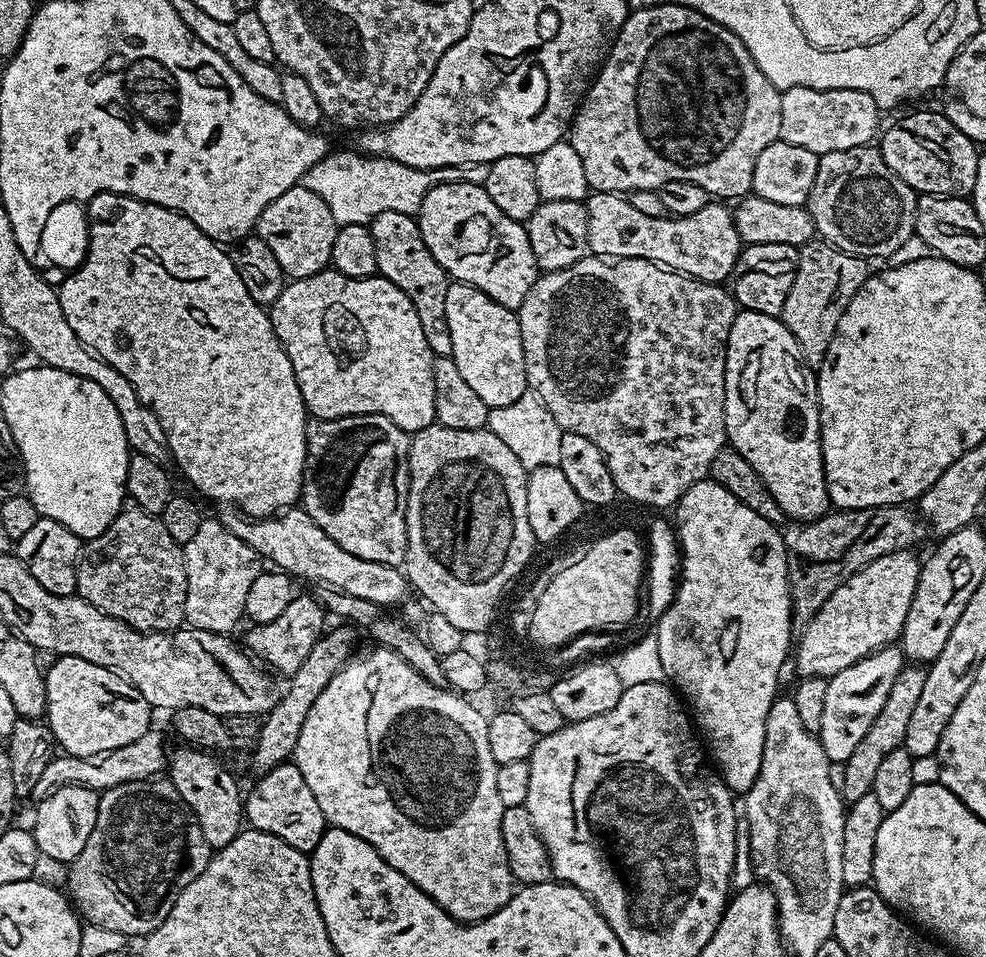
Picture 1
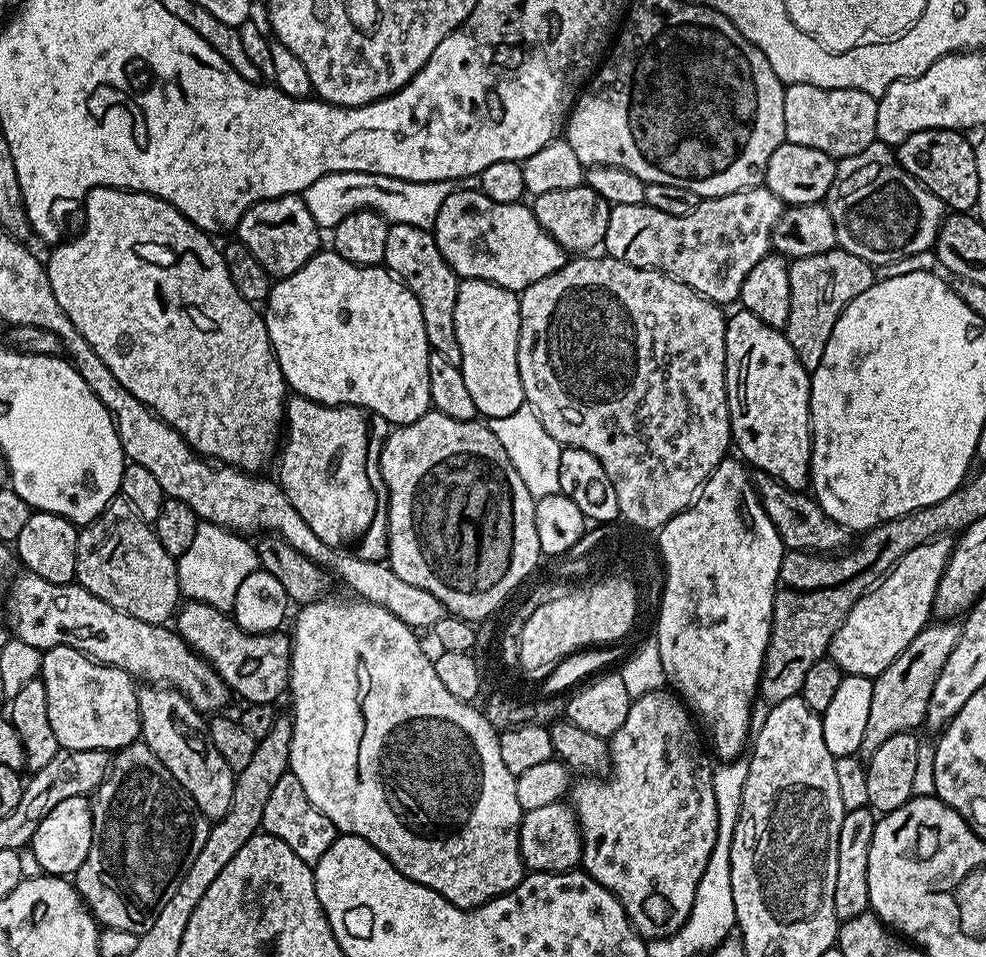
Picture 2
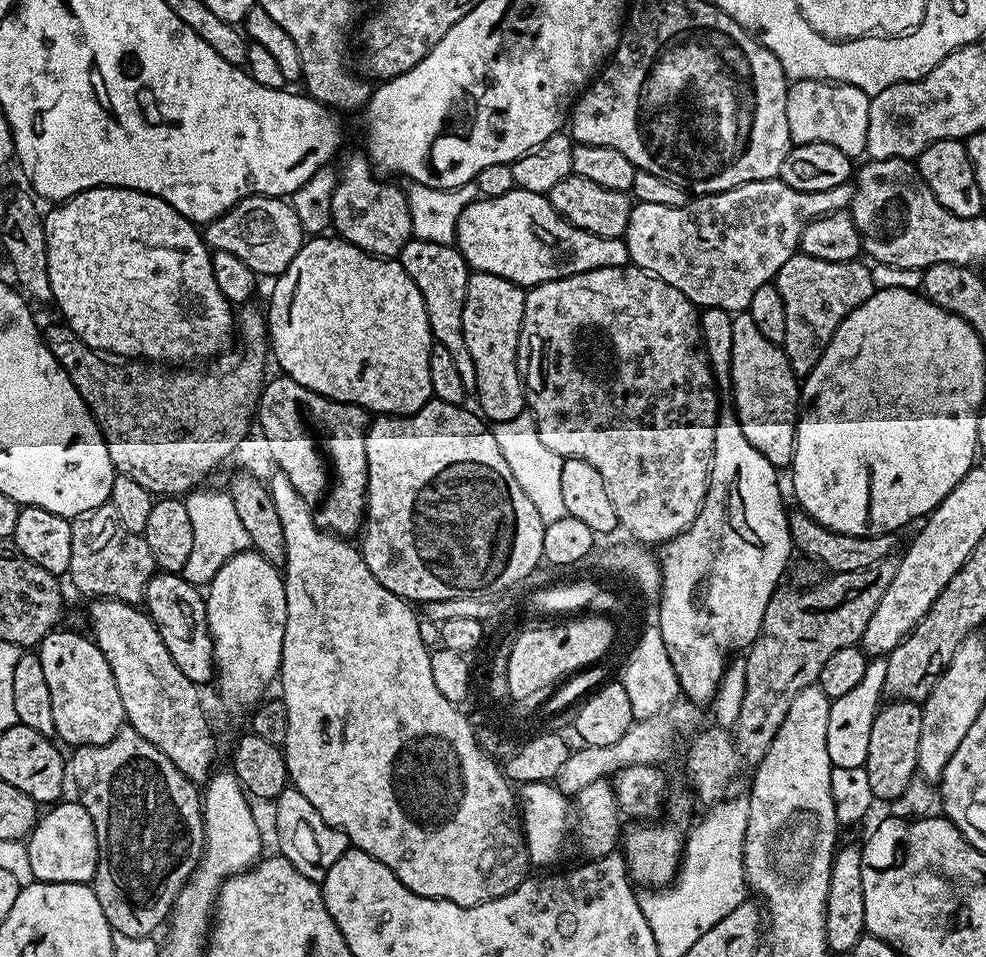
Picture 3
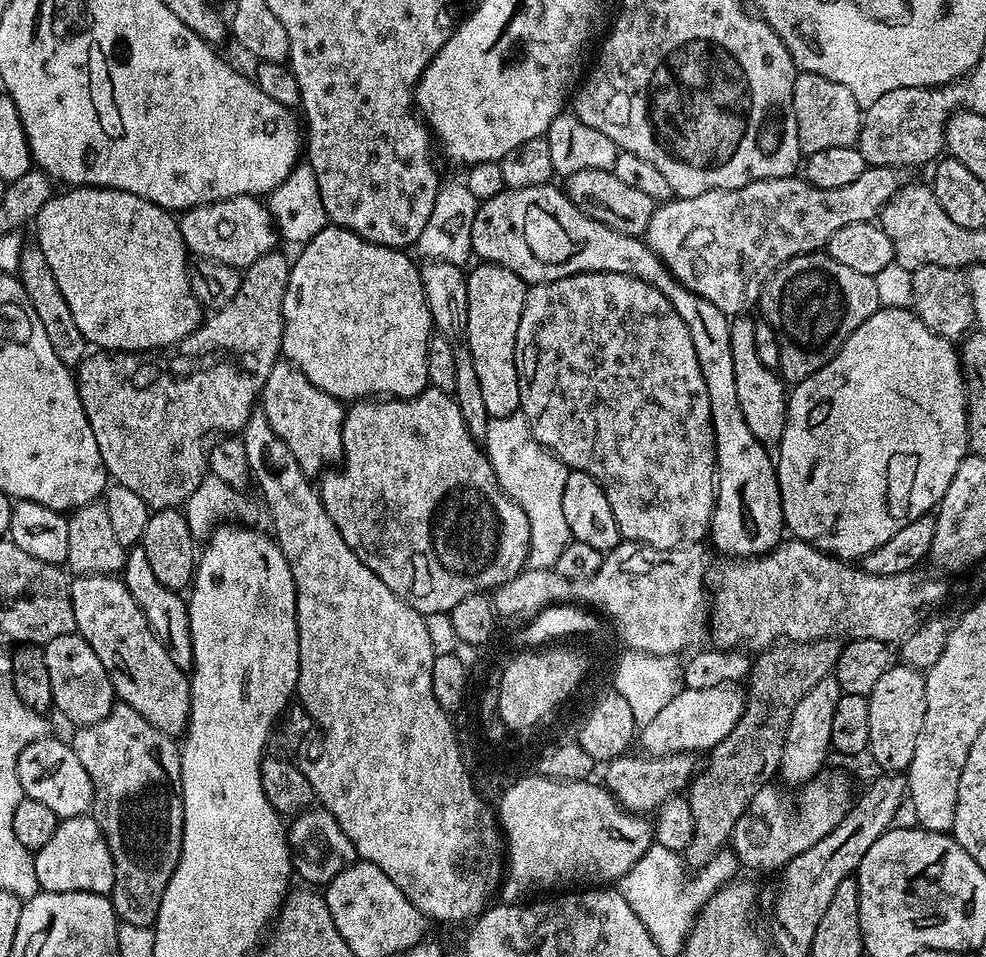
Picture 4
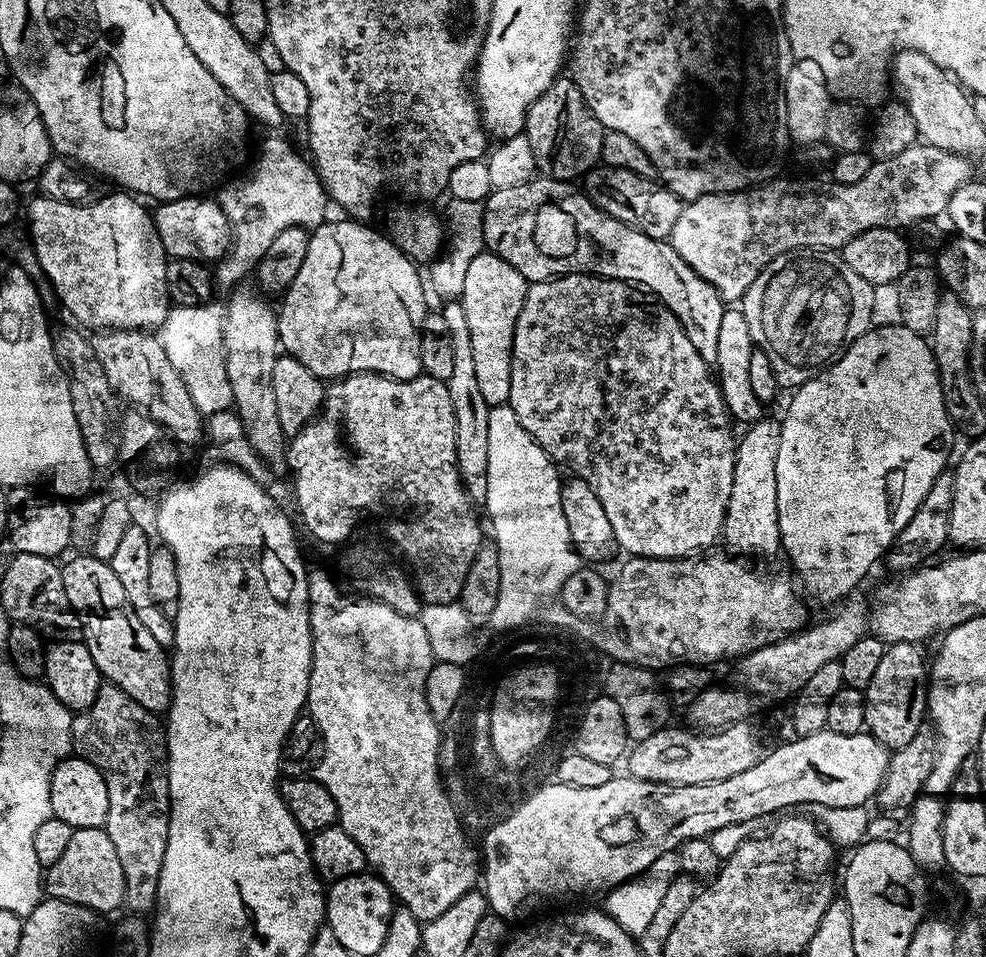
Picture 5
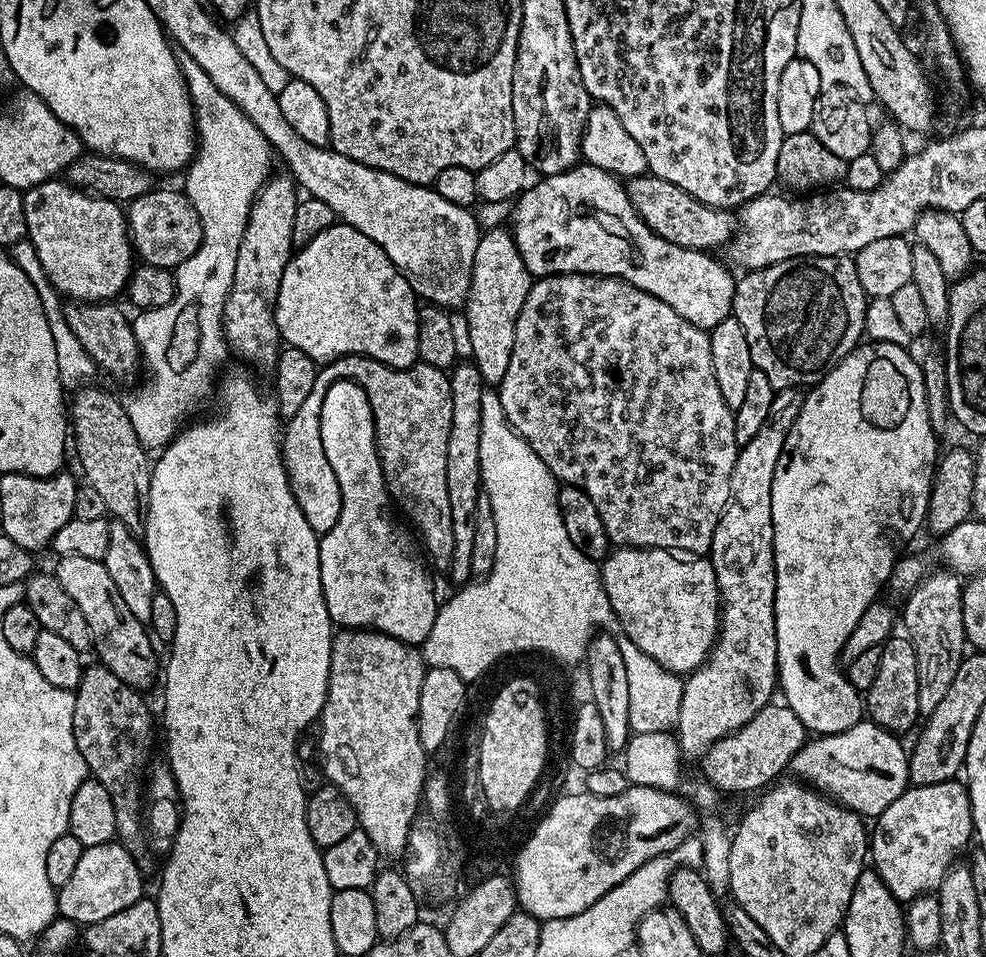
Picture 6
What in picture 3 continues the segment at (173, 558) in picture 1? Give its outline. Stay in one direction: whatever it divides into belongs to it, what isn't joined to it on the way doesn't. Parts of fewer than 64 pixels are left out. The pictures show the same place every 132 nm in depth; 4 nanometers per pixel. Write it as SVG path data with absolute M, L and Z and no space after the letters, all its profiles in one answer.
M111 502L98 506L93 512L87 512L81 516L71 517L72 529L70 530L70 566L66 573L67 579L72 579L72 584L81 592L82 595L88 596L87 598L103 598L105 600L117 600L118 602L126 602L127 604L136 606L143 601L150 578L156 575L158 569L154 562L154 554L150 554L150 546L146 546L143 535L138 532L131 532L126 530L126 526L122 526L122 522L118 522L118 510L114 510Z

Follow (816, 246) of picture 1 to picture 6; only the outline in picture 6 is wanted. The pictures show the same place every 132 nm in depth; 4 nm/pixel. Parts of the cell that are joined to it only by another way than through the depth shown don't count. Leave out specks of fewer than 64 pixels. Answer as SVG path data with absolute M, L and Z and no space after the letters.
M851 255L798 256L741 276L736 280L732 315L746 330L752 367L770 378L772 388L807 389L861 343L869 297L858 282Z

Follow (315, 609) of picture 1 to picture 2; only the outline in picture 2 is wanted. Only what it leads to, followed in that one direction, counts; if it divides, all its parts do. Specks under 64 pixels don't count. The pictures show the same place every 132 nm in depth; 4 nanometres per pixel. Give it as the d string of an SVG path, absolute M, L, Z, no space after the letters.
M197 600L181 603L174 617L175 631L200 656L204 657L213 670L226 682L226 686L248 704L276 704L279 696L289 691L288 679L292 673L292 642L283 631L247 632L242 630L229 613L218 610Z

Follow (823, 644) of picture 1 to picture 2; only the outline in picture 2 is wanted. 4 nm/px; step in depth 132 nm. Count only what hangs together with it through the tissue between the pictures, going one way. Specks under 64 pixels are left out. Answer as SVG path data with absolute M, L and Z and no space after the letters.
M941 538L910 550L876 587L854 602L828 647L828 656L843 672L849 676L880 676L919 632L928 627L934 616L932 607L938 582L946 570L952 545L951 539Z

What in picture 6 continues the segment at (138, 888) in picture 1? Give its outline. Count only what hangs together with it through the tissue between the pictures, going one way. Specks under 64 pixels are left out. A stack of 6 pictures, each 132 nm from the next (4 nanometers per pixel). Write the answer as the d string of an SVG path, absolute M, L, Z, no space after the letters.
M103 666L95 667L85 667L84 676L74 693L74 742L86 762L91 779L106 786L110 793L119 843L128 849L140 871L148 874L151 873L153 853L142 835L141 817L139 820L136 815L142 812L142 777L149 763L148 751L152 748L152 712L140 697L143 695L122 682L118 674Z

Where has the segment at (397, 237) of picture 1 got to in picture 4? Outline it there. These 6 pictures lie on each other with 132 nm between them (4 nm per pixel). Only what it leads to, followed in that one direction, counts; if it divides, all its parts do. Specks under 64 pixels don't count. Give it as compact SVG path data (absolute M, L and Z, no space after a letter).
M429 260L419 265L420 281L426 298L426 306L432 315L432 327L439 335L452 343L454 350L454 399L458 410L462 410L462 422L466 422L466 430L477 442L486 438L489 416L482 399L482 390L478 386L478 374L474 374L472 355L465 343L468 334L468 278L465 269L458 264Z

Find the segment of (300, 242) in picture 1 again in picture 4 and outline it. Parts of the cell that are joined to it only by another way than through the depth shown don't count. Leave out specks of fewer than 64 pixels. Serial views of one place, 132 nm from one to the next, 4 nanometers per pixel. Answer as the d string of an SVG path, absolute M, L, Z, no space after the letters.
M235 196L219 200L213 204L200 204L197 208L187 209L179 217L179 222L184 245L188 247L189 253L193 257L201 256L207 260L222 262L226 266L234 266L241 270L249 268L254 262L258 262L258 258L262 258L262 254L270 254L277 251L278 248L278 244L276 244L276 240L278 241L276 221L269 214L267 203L255 196Z

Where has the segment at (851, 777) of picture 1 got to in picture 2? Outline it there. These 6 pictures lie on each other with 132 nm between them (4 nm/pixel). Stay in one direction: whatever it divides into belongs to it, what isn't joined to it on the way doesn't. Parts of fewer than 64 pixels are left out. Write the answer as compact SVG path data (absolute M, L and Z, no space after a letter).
M956 622L929 623L914 642L910 642L906 650L902 650L902 654L898 654L898 658L872 680L870 715L866 718L866 731L862 733L861 757L872 756L874 750L878 750L882 742L894 738L894 734L916 732L924 724L930 694L934 694L934 684L938 682L938 674L942 674L942 666L946 666L946 658L950 658L950 650L954 650L958 642L960 629L961 625Z

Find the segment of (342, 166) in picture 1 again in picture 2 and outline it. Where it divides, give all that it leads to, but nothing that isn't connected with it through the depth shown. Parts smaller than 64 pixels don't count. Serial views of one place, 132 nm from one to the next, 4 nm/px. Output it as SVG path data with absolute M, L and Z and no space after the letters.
M335 172L318 178L318 182L304 189L302 199L306 202L306 210L310 210L314 222L322 230L331 230L346 218L362 208L370 208L379 212L389 225L405 224L419 228L435 229L438 210L442 210L442 202L450 198L458 190L457 181L439 180L438 182L410 182L402 178L390 178L382 174L366 174L365 172Z

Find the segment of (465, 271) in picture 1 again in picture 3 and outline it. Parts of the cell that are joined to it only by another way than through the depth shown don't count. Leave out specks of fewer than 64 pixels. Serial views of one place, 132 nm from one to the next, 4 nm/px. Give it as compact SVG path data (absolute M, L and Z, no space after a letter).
M515 187L498 198L485 196L468 204L462 210L456 226L455 247L464 255L469 269L486 274L498 274L521 286L545 284L551 280L564 280L567 276L582 274L599 268L622 268L629 263L628 247L621 237L602 238L590 234L562 218L554 206L550 206L543 192L531 192Z

